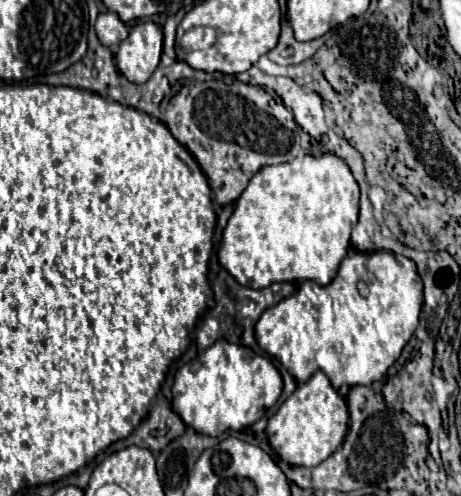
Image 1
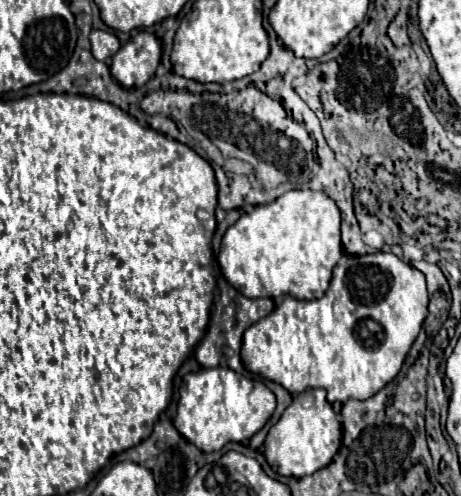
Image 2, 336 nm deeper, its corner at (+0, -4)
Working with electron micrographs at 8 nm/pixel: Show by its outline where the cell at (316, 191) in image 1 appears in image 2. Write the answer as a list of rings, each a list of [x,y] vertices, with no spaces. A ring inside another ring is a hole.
[[[288,190],[276,200],[254,206],[252,212],[238,218],[234,226],[222,238],[218,264],[226,280],[248,298],[280,298],[292,294],[300,300],[322,298],[330,286],[332,270],[342,258],[342,240],[340,240],[340,208],[326,192],[316,190]]]

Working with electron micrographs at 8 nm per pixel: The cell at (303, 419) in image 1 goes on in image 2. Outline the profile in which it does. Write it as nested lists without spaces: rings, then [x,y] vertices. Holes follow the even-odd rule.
[[[322,388],[306,390],[294,396],[280,420],[270,428],[264,442],[264,456],[270,468],[280,476],[302,478],[328,466],[342,444],[342,426]],[[314,400],[314,402],[312,402]]]

